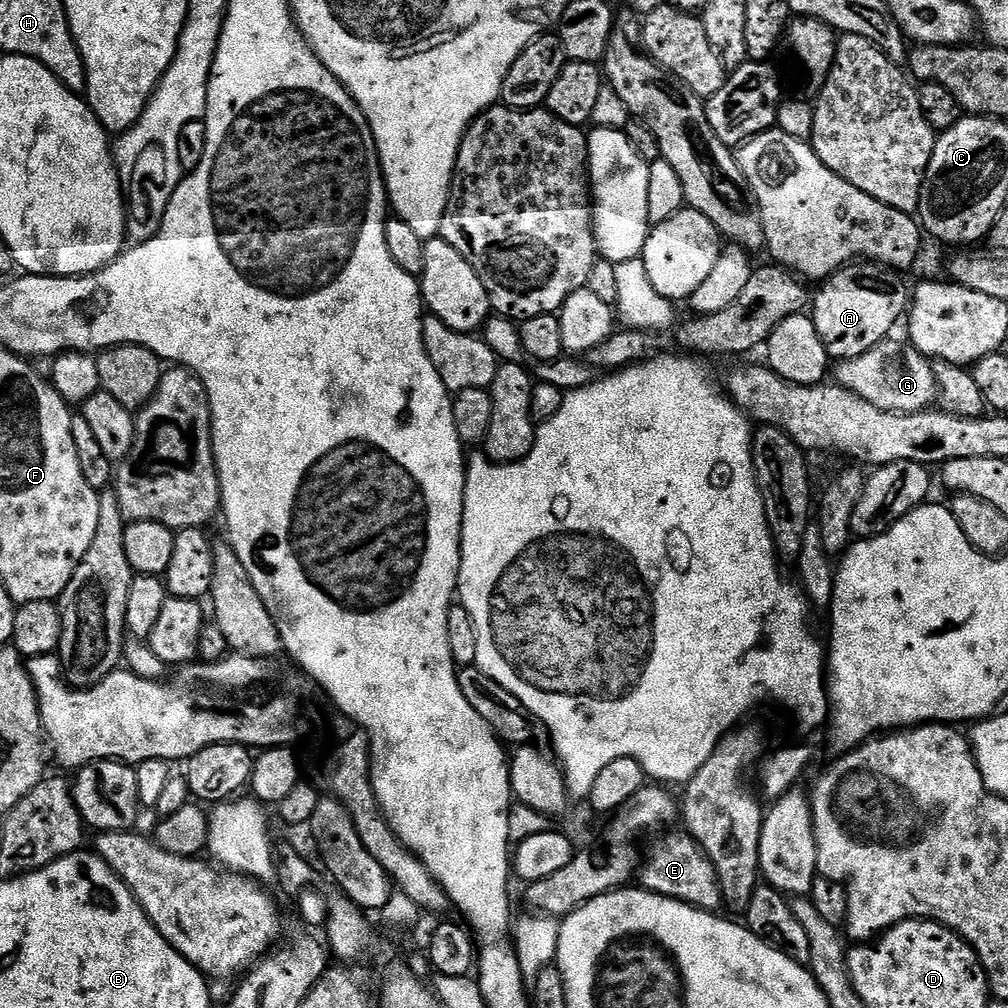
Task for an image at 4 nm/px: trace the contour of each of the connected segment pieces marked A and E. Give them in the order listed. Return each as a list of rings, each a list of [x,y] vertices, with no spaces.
[[[853,262],[829,276],[819,285],[820,293],[815,293],[810,304],[810,315],[818,330],[818,338],[822,338],[822,346],[826,346],[829,357],[839,362],[858,358],[858,354],[866,354],[874,346],[893,335],[892,327],[901,320],[910,308],[910,288],[904,285],[899,271],[884,267],[883,264],[871,262]]]
[[[665,831],[660,834],[665,836],[655,837],[657,840],[653,842],[652,849],[646,852],[638,869],[639,887],[645,892],[653,892],[659,896],[680,900],[683,904],[701,908],[703,912],[715,913],[719,909],[716,907],[721,907],[722,904],[716,871],[708,861],[704,849],[688,835],[687,831],[679,831]]]

